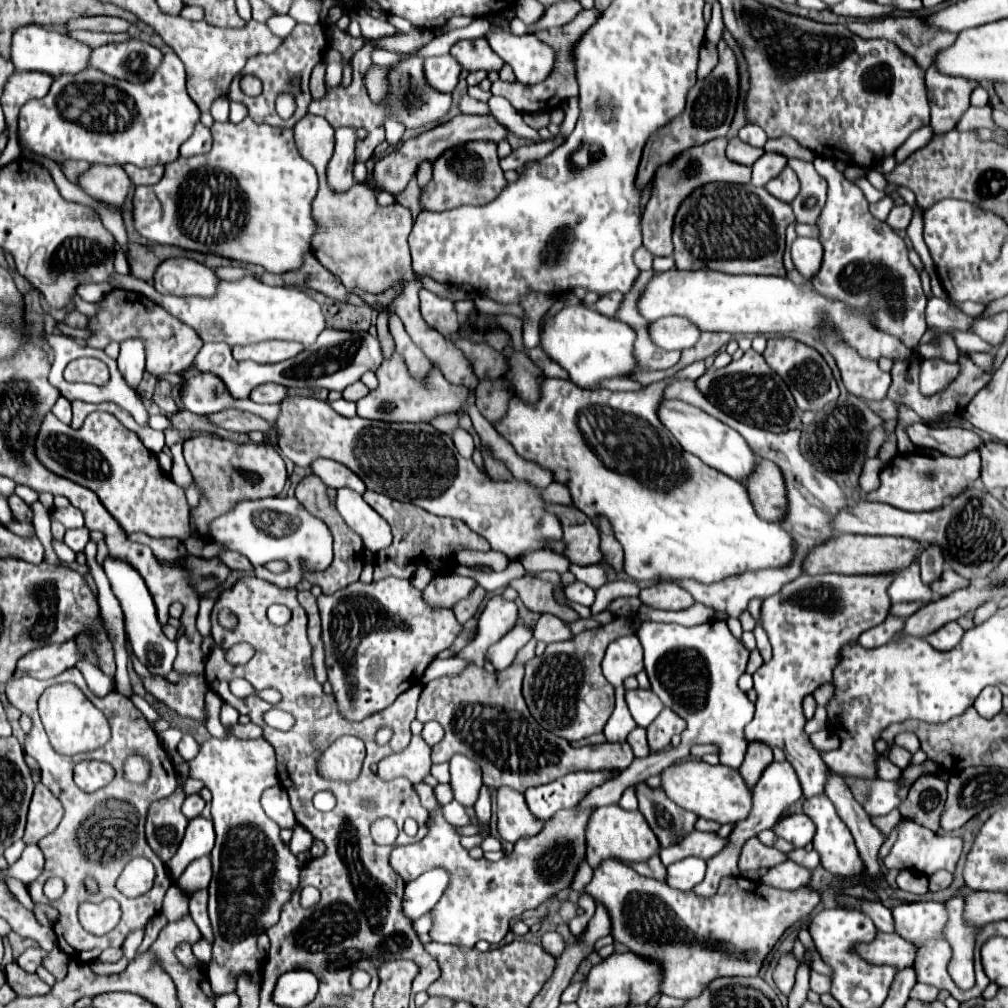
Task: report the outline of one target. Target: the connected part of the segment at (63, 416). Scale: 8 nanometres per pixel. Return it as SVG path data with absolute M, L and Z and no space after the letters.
M59 398L57 402L55 402L55 406L51 408L51 412L63 422L63 424L69 424L71 422L71 402L67 400L67 398Z

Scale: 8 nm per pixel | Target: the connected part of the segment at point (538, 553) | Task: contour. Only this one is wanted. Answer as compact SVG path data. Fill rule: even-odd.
M527 550L521 554L519 562L527 572L545 572L545 570L555 570L559 574L567 572L571 562L565 556L551 554L549 550Z

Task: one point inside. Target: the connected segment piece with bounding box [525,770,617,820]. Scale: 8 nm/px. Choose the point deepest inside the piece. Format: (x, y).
(567, 792)

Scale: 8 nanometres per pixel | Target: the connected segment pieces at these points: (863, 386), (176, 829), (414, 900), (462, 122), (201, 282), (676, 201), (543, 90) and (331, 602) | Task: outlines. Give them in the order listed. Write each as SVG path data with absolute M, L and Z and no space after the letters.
M823 334L823 344L833 354L841 370L843 384L851 394L867 400L883 400L887 396L891 374L883 372L877 362L867 362L865 358L859 358L855 350L843 346L833 334Z
M177 790L169 798L153 802L149 806L147 824L145 824L147 844L163 862L167 862L177 852L189 822L181 814L183 800L185 800L185 792Z
M441 866L431 868L423 872L419 878L411 880L405 886L405 896L403 896L403 912L407 914L407 918L417 920L425 912L429 912L439 902L449 882L451 882L449 870Z
M459 114L455 118L451 118L445 124L439 124L415 138L409 138L405 142L401 142L401 146L397 146L393 152L389 152L385 158L381 158L375 164L375 184L371 184L377 190L387 190L391 194L399 194L407 188L407 182L417 174L419 166L423 160L427 162L435 162L439 158L439 154L443 154L449 148L473 142L473 140L491 140L491 142L501 142L509 136L509 130L499 124L491 114L485 116L469 116L469 114Z
M169 258L155 272L155 288L161 294L173 296L201 296L217 294L221 278L207 266L189 258Z
M715 138L711 142L705 142L701 146L693 146L689 150L683 150L673 160L661 164L653 178L651 178L651 196L645 206L643 214L643 246L653 256L671 256L673 254L673 220L681 206L681 202L697 188L711 184L711 182L735 182L735 184L747 184L751 180L751 168L741 166L727 158L727 138Z
M595 8L593 10L581 10L579 18L575 18L575 22L569 22L565 28L561 26L559 30L539 30L539 32L535 32L535 36L541 42L545 42L547 46L551 46L555 50L555 66L553 66L553 72L549 74L549 78L545 78L543 82L533 84L533 86L521 84L521 82L497 80L491 86L491 94L507 98L511 102L511 106L521 114L525 114L525 112L551 112L557 106L561 106L567 98L577 96L579 94L579 84L577 84L577 74L575 74L575 46L583 38L583 34L597 20L599 20L599 12Z
M385 578L383 582L371 582L371 584L353 582L351 586L341 588L331 596L321 594L317 598L317 606L323 622L321 638L327 652L325 662L333 694L339 702L341 714L357 722L391 706L401 692L419 684L425 668L437 658L441 650L449 648L463 630L463 626L457 622L451 610L429 606L421 598L421 590L417 590L409 580L399 580L399 578Z

